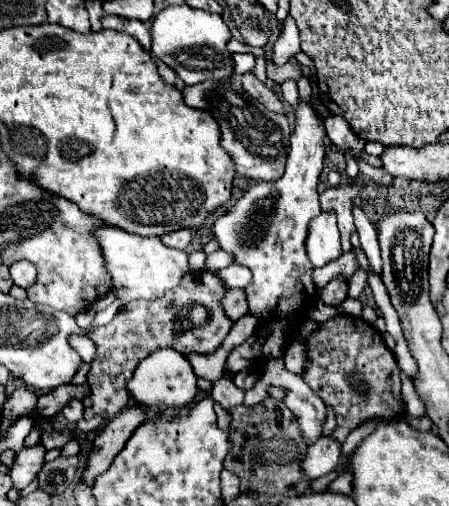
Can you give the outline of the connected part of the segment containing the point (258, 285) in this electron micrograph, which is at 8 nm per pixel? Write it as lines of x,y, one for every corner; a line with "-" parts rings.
298,101
294,107
296,113
296,129
290,135
290,153
286,161
286,171
278,181
272,183
256,183
252,185
244,197
218,221
212,225
214,237
220,243
222,251
228,251
236,257
236,263
250,267
252,283
244,289
248,299
248,313
258,315
264,323
270,325
266,335
266,343
262,347
268,363
260,365
262,377
258,383
246,391
244,405
262,403
268,395
268,385
280,385
288,389
284,403
296,415
304,439
312,445
320,435
326,419
324,401
294,373
286,373
282,363
282,347
286,345
284,337
284,319
292,319
298,313
306,311
316,297
316,285
312,281
312,265
308,263
308,255
304,251
304,239
308,235
308,223
312,217
320,213
318,203
318,183
324,163
324,117
310,101

